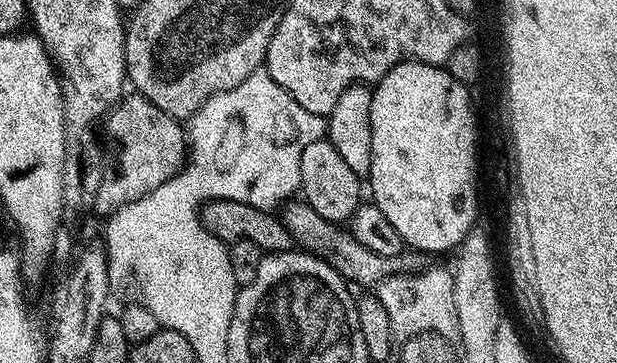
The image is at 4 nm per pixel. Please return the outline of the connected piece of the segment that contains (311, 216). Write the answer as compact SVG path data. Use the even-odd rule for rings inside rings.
M304 200L293 201L284 207L286 210L285 214L283 213L283 221L294 243L302 251L324 258L342 278L346 280L354 278L359 285L365 286L361 288L376 287L377 283L392 274L416 272L426 265L426 255L421 252L402 252L395 258L379 256L379 252L371 252L369 248L363 248L363 244L359 244L359 240L355 240L355 236L348 229L342 228L336 222L323 220L323 216L319 216L319 212L315 212L315 208L311 208Z

